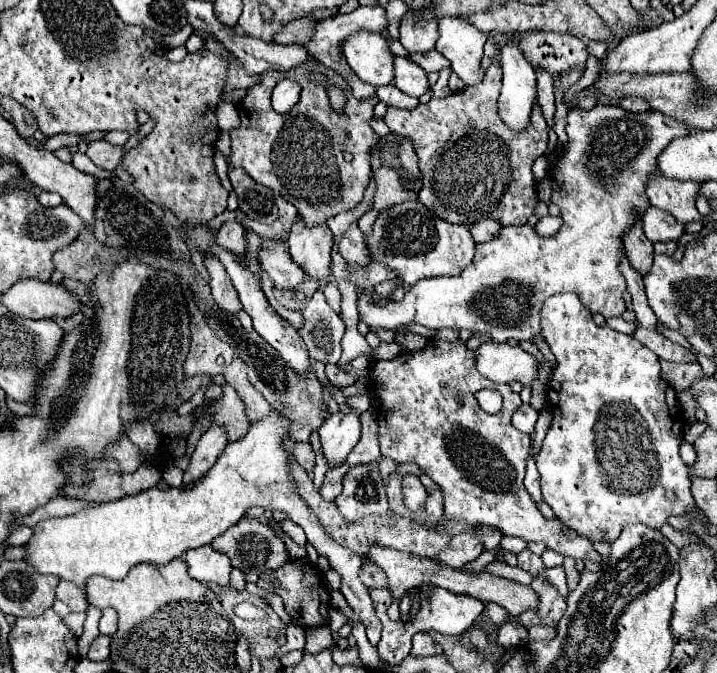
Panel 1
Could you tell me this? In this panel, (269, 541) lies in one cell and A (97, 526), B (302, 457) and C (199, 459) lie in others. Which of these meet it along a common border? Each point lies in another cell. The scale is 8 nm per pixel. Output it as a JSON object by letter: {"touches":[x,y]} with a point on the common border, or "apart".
{"A":{"touches":[226,529]},"B":"apart","C":"apart"}

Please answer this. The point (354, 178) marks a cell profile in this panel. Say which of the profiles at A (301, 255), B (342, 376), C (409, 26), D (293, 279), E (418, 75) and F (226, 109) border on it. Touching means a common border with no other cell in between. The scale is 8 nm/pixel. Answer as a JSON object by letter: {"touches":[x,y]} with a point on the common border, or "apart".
{"A":{"touches":[309,224]},"B":"apart","C":"apart","D":"apart","E":"apart","F":{"touches":[238,118]}}

